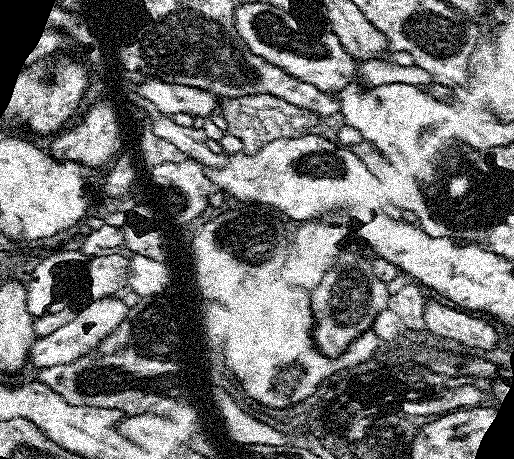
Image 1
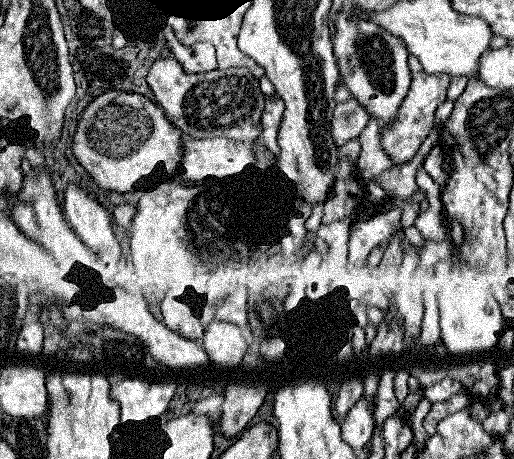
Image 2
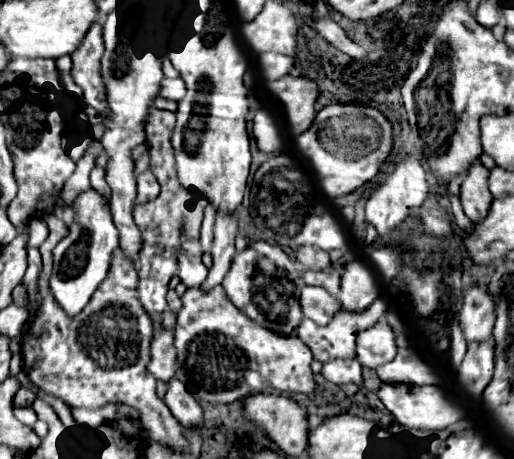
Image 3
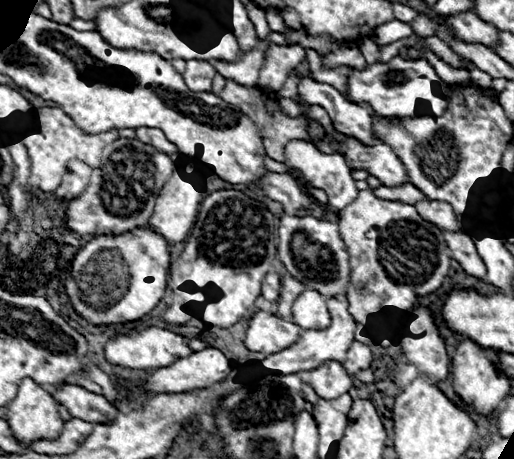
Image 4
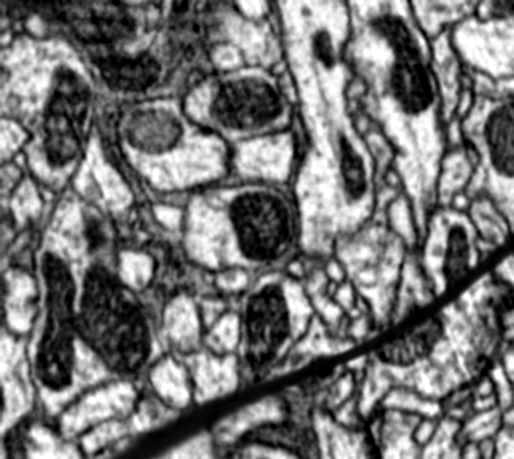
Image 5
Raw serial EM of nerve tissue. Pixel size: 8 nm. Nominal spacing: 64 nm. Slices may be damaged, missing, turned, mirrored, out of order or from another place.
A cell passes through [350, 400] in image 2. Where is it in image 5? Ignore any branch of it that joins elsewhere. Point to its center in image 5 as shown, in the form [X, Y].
[339, 395]

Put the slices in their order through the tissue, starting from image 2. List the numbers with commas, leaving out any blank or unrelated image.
2, 4, 3, 5, 1

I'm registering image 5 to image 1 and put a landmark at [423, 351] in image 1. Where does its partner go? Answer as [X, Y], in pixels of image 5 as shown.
[223, 20]

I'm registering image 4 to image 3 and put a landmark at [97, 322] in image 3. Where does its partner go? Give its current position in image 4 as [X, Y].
[430, 132]

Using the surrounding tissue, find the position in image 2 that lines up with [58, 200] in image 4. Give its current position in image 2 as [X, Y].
[172, 54]

